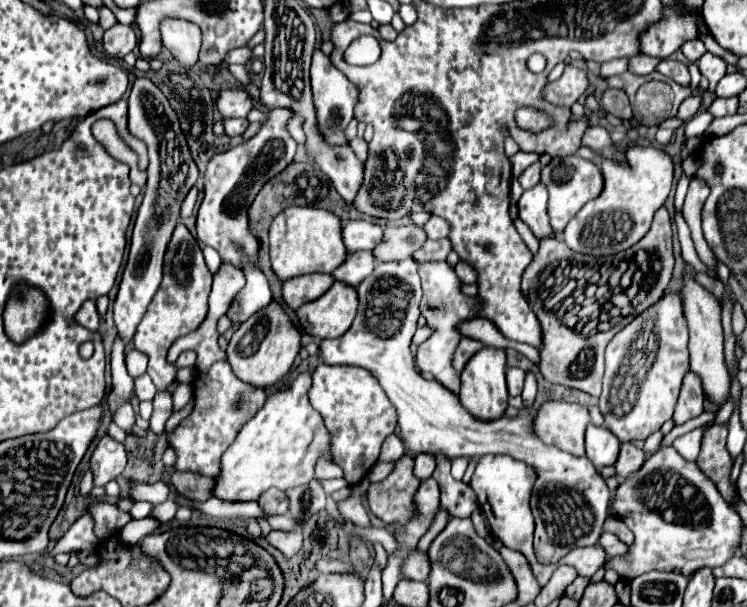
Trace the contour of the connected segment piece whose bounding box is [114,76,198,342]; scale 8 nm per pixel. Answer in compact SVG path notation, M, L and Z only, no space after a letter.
M138 76L128 98L128 128L132 134L148 144L150 166L148 166L148 184L144 202L138 210L138 218L134 224L130 258L126 264L118 294L114 300L114 322L124 338L130 342L136 330L136 324L142 320L152 296L156 294L162 280L162 258L170 236L180 218L180 204L188 190L198 180L198 168L190 156L186 138L180 130L180 122L176 112L170 108L168 98L160 92L160 88L146 76Z

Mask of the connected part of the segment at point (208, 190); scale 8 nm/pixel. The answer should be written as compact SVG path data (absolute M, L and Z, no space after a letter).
M274 108L268 112L268 120L262 124L256 136L230 148L226 152L214 154L204 172L204 200L196 216L198 240L220 252L224 262L236 264L240 268L242 252L256 264L258 240L248 232L248 208L256 198L256 192L266 180L282 172L296 154L296 140L286 130L288 120L294 118L290 108Z

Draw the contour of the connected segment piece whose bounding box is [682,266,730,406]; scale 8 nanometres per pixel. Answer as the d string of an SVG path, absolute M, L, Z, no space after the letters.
M686 266L686 278L682 286L684 312L690 328L690 370L700 376L704 394L716 406L724 406L730 392L730 374L724 364L724 346L722 346L722 324L720 324L720 302L712 300L710 292L704 292L700 284L694 282L696 272Z

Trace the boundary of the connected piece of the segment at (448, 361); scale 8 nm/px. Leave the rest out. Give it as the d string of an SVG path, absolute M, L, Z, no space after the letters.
M448 262L420 264L420 278L422 278L422 292L424 292L420 310L422 310L422 316L426 318L426 322L432 328L436 328L436 332L424 344L418 346L416 364L422 372L434 374L436 380L440 380L446 388L452 388L452 392L458 394L460 380L458 380L458 372L452 368L452 352L460 340L460 334L456 332L456 322L476 318L476 308L480 308L480 304L476 298L464 296L460 292L460 280L458 280L456 272L448 266Z

